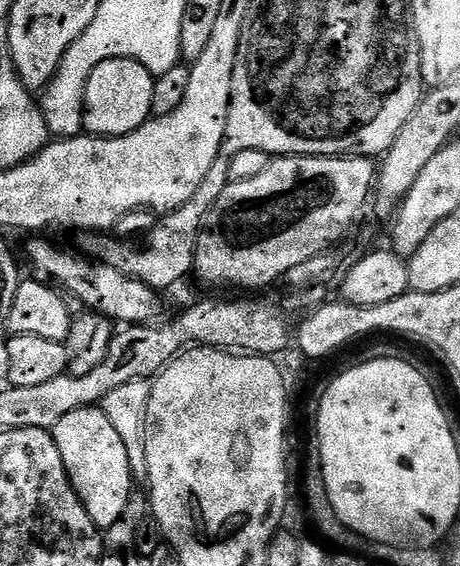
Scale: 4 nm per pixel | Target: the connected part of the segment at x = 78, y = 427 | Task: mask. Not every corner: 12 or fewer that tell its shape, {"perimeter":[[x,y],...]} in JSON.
{"perimeter":[[101,407],[52,432],[99,531],[132,492],[128,450]]}

